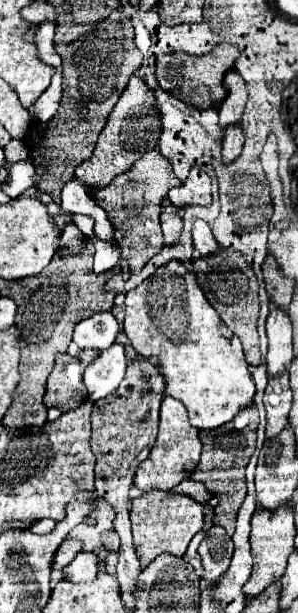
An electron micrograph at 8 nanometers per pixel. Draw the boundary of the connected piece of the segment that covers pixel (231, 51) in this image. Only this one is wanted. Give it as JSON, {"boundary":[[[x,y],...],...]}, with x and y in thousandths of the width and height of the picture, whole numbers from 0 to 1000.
{"boundary":[[[738,70],[725,73],[705,86],[691,90],[624,90],[624,83],[577,83],[577,86],[544,86],[523,96],[523,129],[530,139],[584,155],[591,162],[617,165],[624,171],[664,175],[664,178],[698,178],[698,175],[732,175],[745,162],[758,158],[758,145],[745,139],[745,129],[758,116],[785,109],[785,100],[799,96],[799,77]]]}

